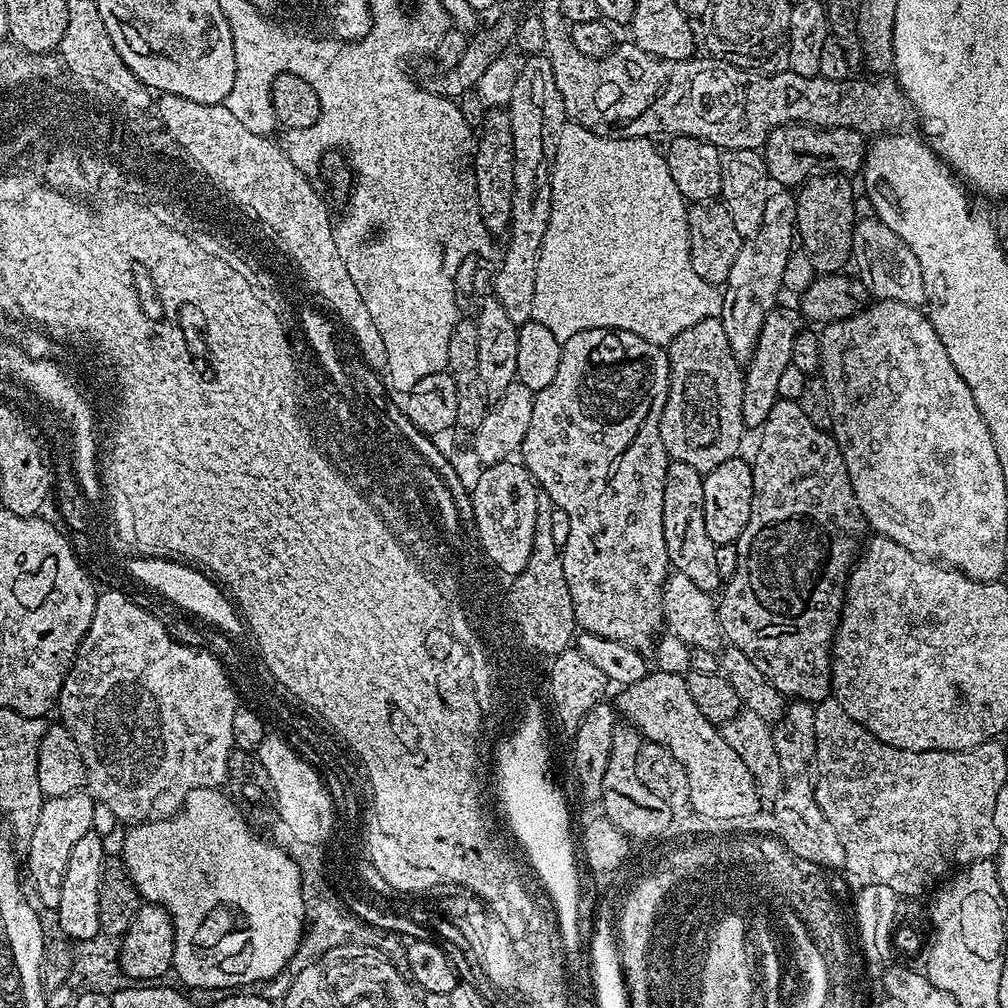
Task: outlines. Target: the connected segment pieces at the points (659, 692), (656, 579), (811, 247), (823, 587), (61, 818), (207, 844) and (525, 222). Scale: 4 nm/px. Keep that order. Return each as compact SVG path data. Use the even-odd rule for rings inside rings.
M652 670L638 682L621 687L617 692L620 693L617 694L616 700L614 699L615 711L619 713L619 715L623 717L627 723L631 724L632 727L640 733L641 737L643 737L645 741L666 746L674 754L674 758L678 758L678 762L682 762L682 766L686 770L688 781L690 782L691 811L696 811L700 816L713 816L713 818L716 820L744 820L747 818L747 816L752 816L759 810L760 804L762 805L762 797L760 793L756 791L756 783L752 781L750 770L746 770L746 762L742 762L742 758L738 758L738 754L734 754L734 749L730 747L730 742L726 742L724 740L723 731L721 731L717 725L714 725L708 721L706 716L702 714L702 711L698 710L694 704L694 700L690 696L690 690L687 688L687 679L685 679L683 675Z
M617 328L582 330L569 340L563 341L562 358L558 362L558 374L554 374L554 382L550 382L550 386L546 386L546 390L535 393L535 397L534 414L530 414L530 427L526 430L526 438L520 443L518 456L524 469L536 481L539 491L545 492L552 499L553 505L560 508L572 520L574 546L563 549L562 570L566 570L566 586L570 586L570 598L574 602L577 625L590 634L598 634L602 638L612 638L614 642L626 642L626 646L631 648L651 649L658 636L656 631L659 628L663 629L666 624L664 620L664 582L670 575L666 534L662 530L662 498L670 457L660 437L660 419L664 403L668 400L667 351L659 344L646 342L646 338L638 338L638 334L630 334Z
M821 174L804 181L795 193L796 235L799 247L812 260L818 274L840 274L852 260L852 239L856 229L856 196L844 174Z
M777 399L774 410L770 410L770 418L766 418L763 428L759 429L760 445L756 448L756 457L751 457L750 460L754 478L754 494L750 502L750 522L746 522L746 530L742 530L742 534L736 539L735 544L721 544L716 550L718 574L721 581L727 582L718 596L718 615L723 639L728 640L727 643L731 647L742 650L742 654L746 654L746 658L750 658L754 662L754 666L758 666L758 670L762 670L764 677L781 694L788 698L819 702L829 699L832 692L830 645L836 638L836 627L840 625L840 614L844 610L848 578L857 563L858 553L861 551L862 541L865 539L866 521L858 506L854 486L850 486L850 474L846 470L842 450L836 444L835 435L831 431L814 426L814 422L810 422L810 418L806 418L802 406L795 399L784 399Z
M79 790L62 794L61 797L47 797L38 817L38 824L30 838L26 851L30 882L38 890L38 898L46 906L56 908L62 898L62 878L66 874L66 862L70 862L70 849L82 839L82 834L93 831L96 820L97 801L91 791Z
M199 788L194 790L189 794L184 800L184 805L176 811L176 815L171 818L153 818L145 823L137 824L135 826L129 827L127 829L128 833L124 836L124 852L122 851L122 859L126 870L130 874L130 878L134 882L134 886L140 891L141 901L147 902L149 904L159 904L160 907L165 908L168 915L172 918L172 929L176 931L176 945L174 946L174 958L172 959L172 967L174 969L175 975L180 975L180 980L184 984L189 984L192 988L228 988L224 990L236 990L239 984L254 984L254 986L259 985L261 982L274 979L278 973L287 968L288 963L291 962L292 956L299 948L300 940L303 939L304 933L306 931L306 898L304 902L304 893L306 893L306 888L304 884L301 883L300 878L300 868L296 863L296 859L292 854L283 852L276 844L271 844L268 840L263 840L250 825L244 821L244 816L240 813L241 805L237 803L235 799L227 791L221 790L220 788Z
M530 204L530 210L518 210L520 220L512 220L510 235L507 237L508 249L505 250L504 257L500 260L500 269L492 280L491 295L495 296L498 302L502 302L502 310L506 310L506 314L510 314L510 322L518 326L532 319L534 278L538 270L542 238L546 238L546 226L550 222L551 205ZM532 208L540 212L532 212Z

